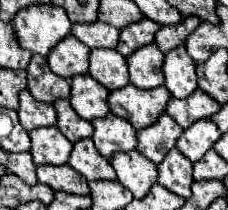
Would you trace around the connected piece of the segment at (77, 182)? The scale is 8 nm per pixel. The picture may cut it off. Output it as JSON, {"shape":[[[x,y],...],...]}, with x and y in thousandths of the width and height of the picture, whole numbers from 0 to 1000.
{"shape":[[[162,790],[171,867],[224,886],[232,905],[303,914],[303,924],[390,924],[382,857],[338,829],[320,800],[285,790]]]}

